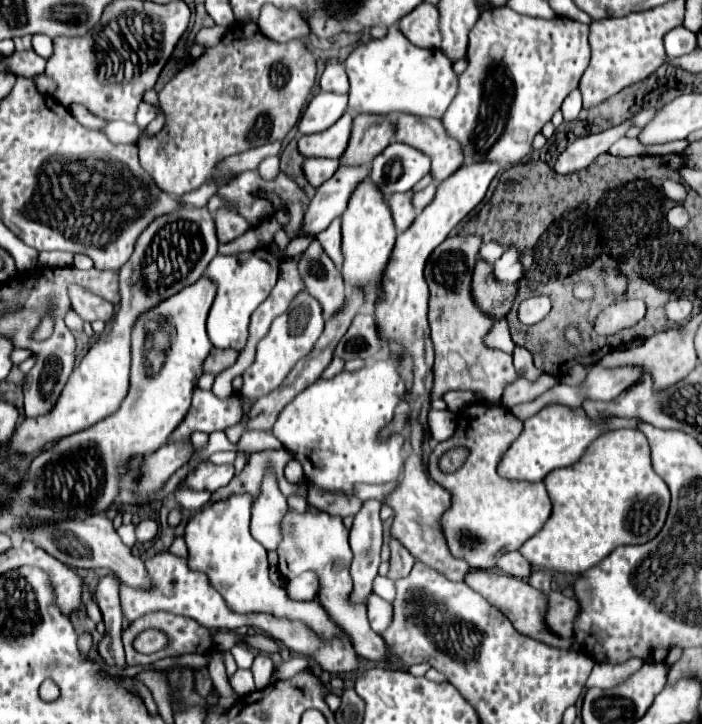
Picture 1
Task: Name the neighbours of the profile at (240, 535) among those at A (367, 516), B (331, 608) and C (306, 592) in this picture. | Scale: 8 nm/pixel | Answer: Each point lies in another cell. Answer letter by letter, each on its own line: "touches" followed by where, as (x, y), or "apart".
A: apart
B: touches (329, 617)
C: touches (296, 599)

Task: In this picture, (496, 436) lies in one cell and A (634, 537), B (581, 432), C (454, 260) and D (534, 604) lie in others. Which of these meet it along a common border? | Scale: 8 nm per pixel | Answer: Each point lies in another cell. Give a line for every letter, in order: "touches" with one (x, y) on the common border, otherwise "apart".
A: touches (546, 520)
B: touches (501, 457)
C: touches (490, 402)
D: touches (482, 568)

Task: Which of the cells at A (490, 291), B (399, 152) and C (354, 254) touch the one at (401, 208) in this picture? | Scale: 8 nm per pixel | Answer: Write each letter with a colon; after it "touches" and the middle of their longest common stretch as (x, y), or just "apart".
A: apart
B: touches (400, 192)
C: touches (392, 216)

